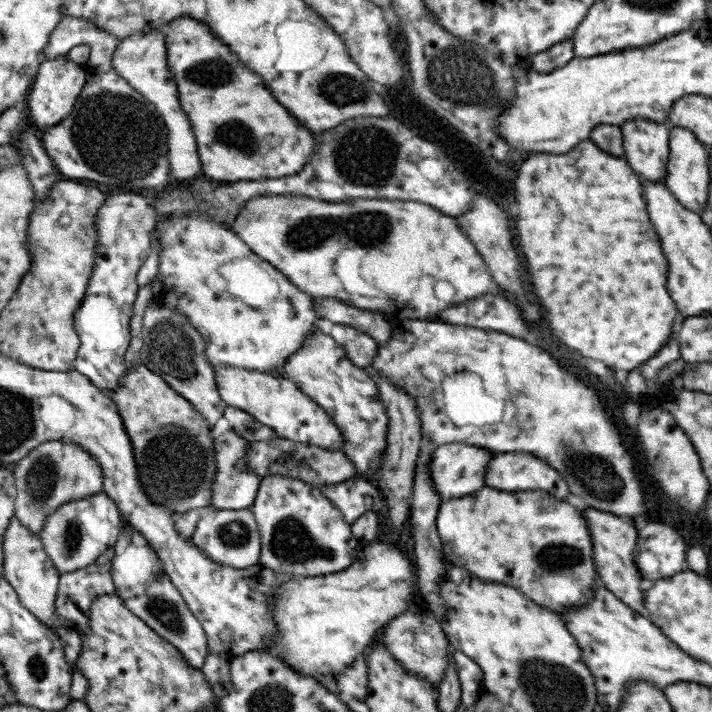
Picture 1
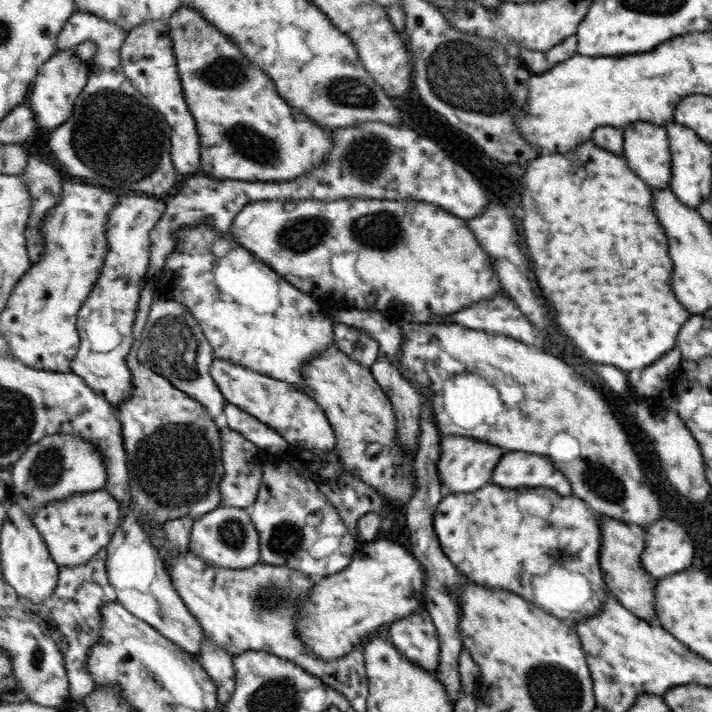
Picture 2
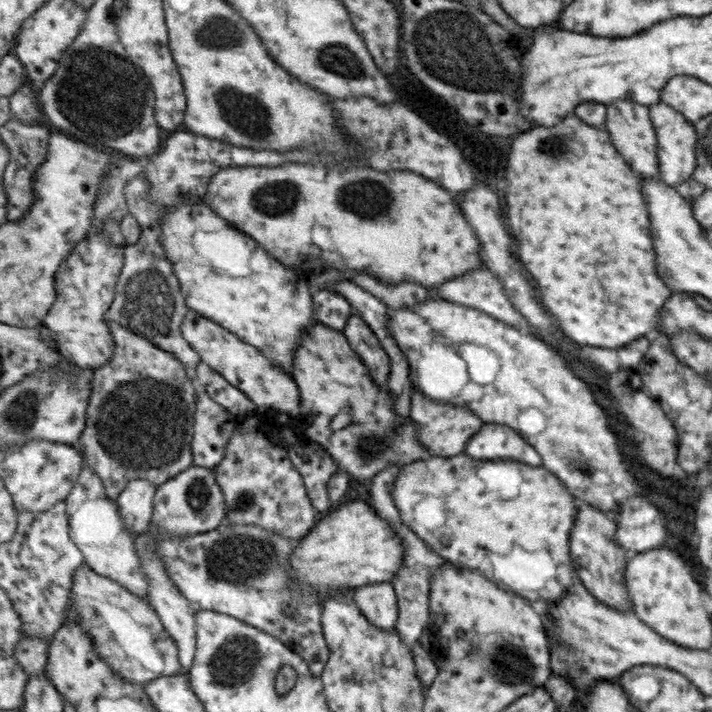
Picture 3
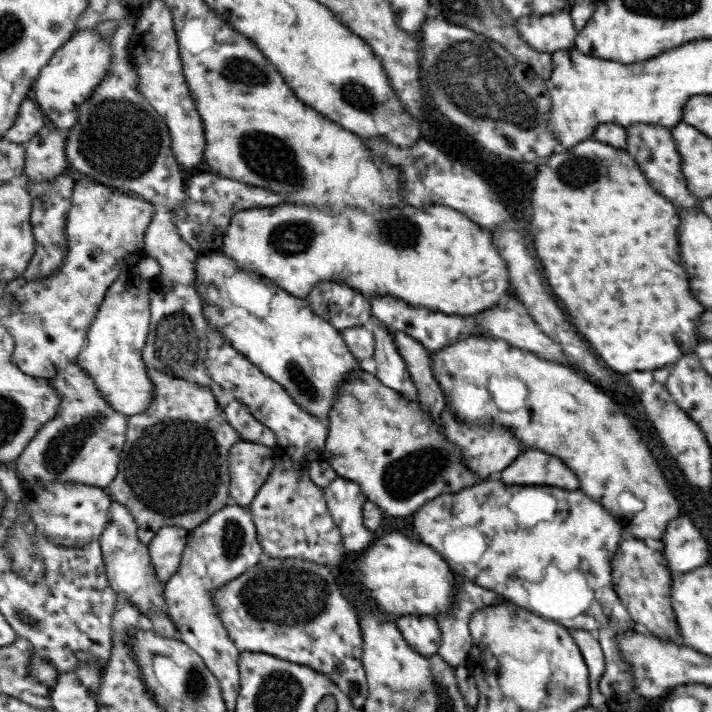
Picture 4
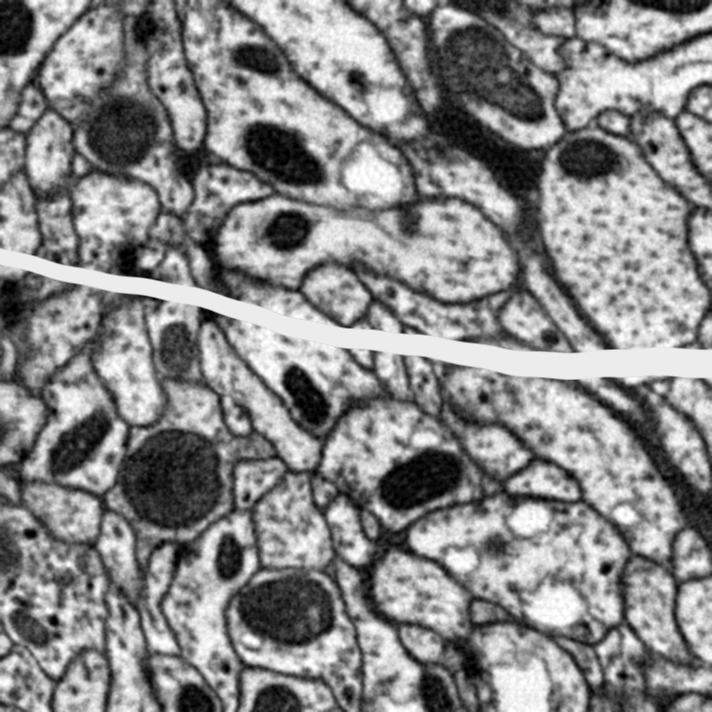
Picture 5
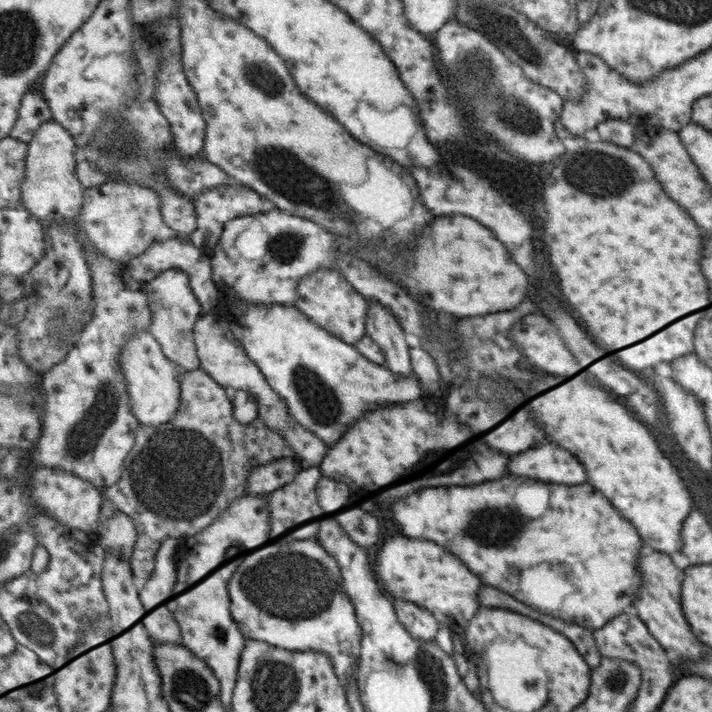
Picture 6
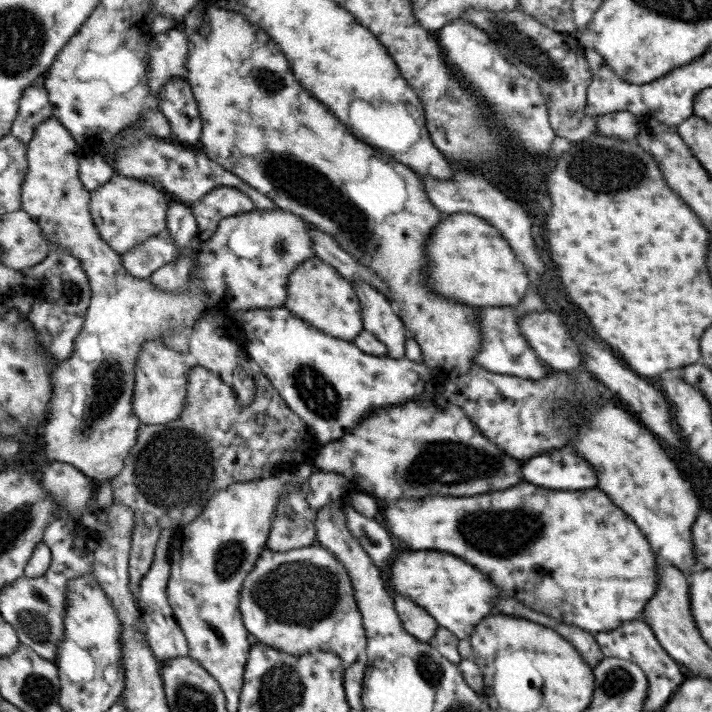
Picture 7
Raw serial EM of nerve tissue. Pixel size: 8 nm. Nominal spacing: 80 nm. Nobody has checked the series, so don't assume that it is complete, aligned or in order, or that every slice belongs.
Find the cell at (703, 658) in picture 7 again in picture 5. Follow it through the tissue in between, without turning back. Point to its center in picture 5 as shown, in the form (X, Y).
(651, 590)

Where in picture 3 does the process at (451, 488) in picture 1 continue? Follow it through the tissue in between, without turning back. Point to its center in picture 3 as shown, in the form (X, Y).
(444, 430)

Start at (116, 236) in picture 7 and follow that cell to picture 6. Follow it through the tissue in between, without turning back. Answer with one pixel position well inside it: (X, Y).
(122, 219)

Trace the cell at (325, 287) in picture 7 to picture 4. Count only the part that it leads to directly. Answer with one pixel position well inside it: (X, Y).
(340, 304)

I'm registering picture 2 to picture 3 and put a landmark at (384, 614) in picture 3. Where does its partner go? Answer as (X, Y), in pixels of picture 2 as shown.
(424, 646)

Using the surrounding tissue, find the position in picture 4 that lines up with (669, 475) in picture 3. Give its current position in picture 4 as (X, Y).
(703, 494)

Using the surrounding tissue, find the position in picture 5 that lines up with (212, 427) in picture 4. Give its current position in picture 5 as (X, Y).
(211, 437)

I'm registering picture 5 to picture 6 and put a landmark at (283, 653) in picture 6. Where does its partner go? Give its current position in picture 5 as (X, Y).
(286, 676)

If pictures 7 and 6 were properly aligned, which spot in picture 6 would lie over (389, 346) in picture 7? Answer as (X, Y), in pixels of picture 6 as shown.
(393, 353)

